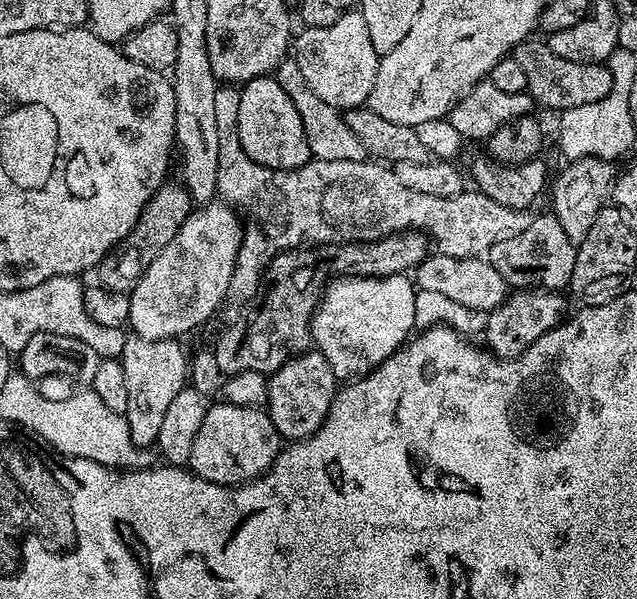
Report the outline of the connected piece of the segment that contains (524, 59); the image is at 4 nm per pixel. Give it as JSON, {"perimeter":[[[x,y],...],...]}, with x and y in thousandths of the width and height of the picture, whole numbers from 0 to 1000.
{"perimeter":[[[830,67],[813,73],[807,93],[819,112],[819,122],[826,125],[827,155],[835,159],[837,172],[843,179],[856,177],[860,184],[881,187],[945,167],[959,154],[961,130],[953,109],[939,104],[907,107],[901,100],[882,100],[882,93],[863,87],[859,68],[841,68]]]}

